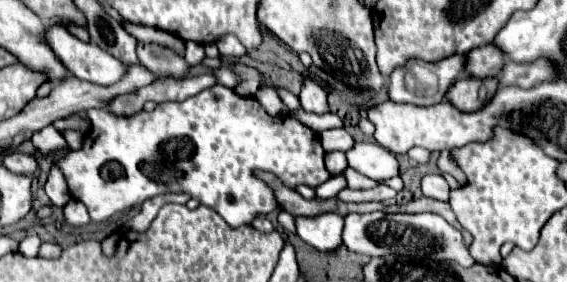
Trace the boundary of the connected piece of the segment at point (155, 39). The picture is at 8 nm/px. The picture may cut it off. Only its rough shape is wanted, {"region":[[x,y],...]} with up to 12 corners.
{"region":[[123,27],[137,40],[159,44],[183,55],[185,42],[158,28]]}

